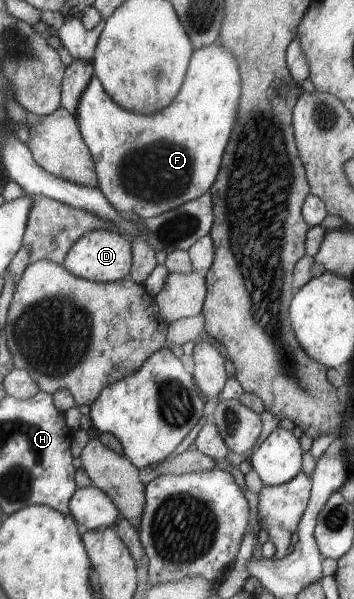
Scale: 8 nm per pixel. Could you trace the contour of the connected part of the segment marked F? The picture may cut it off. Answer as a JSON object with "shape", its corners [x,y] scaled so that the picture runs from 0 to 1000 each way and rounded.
{"shape":[[[619,70],[551,85],[506,157],[480,175],[429,192],[353,184],[302,157],[291,139],[263,125],[220,169],[215,197],[266,260],[280,314],[299,332],[345,359],[404,367],[435,364],[593,319],[621,285],[633,245],[644,242],[650,219],[672,192],[678,157],[675,100]]]}

